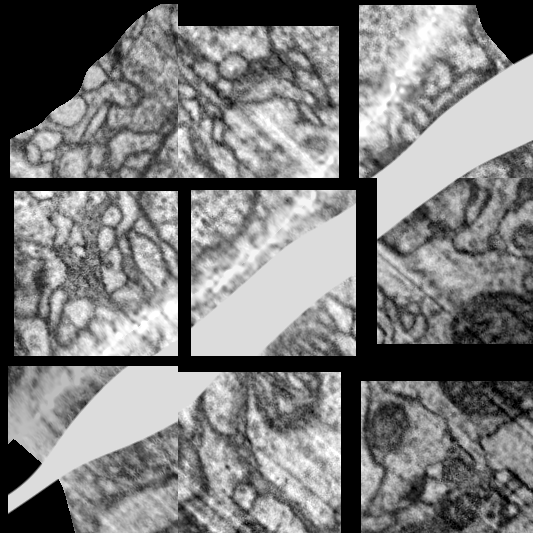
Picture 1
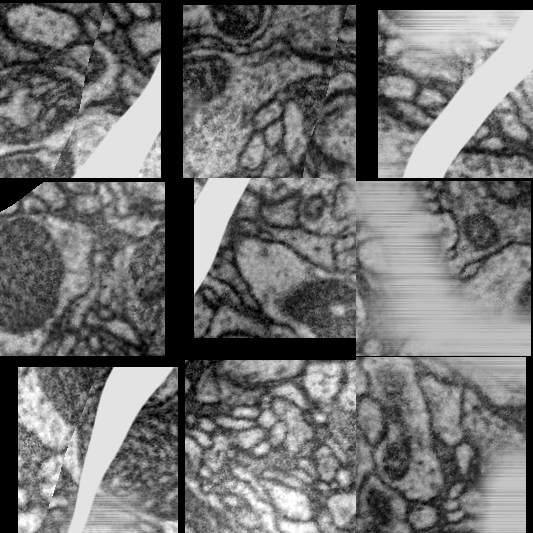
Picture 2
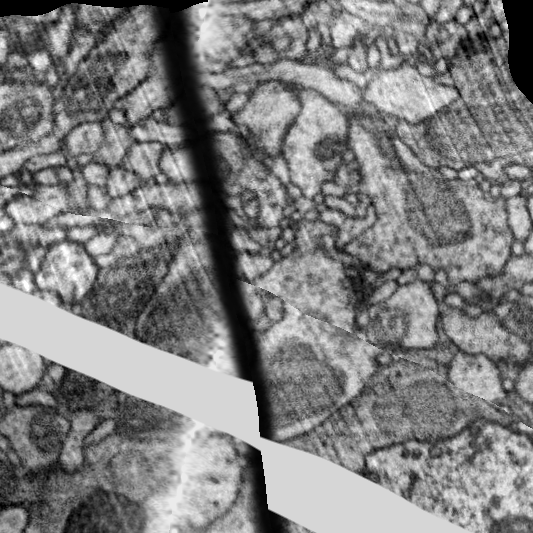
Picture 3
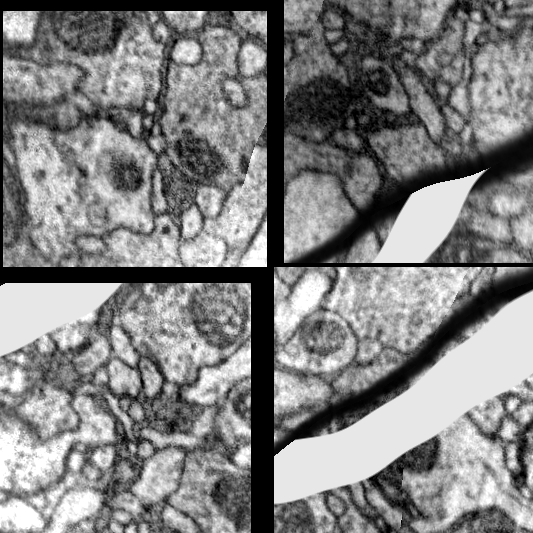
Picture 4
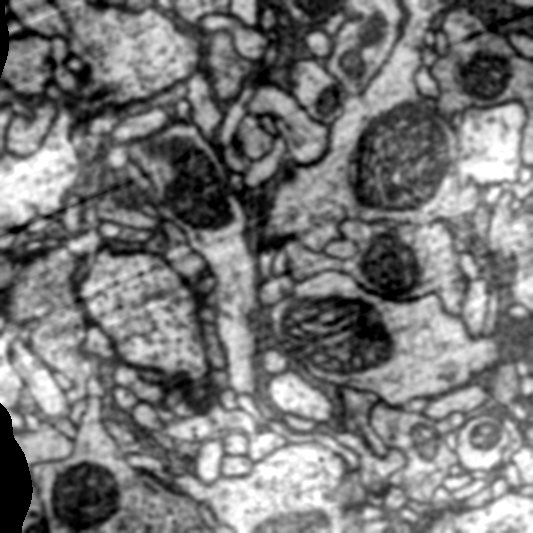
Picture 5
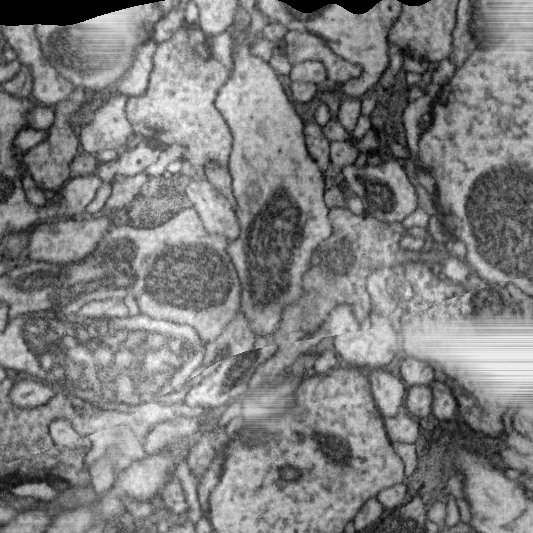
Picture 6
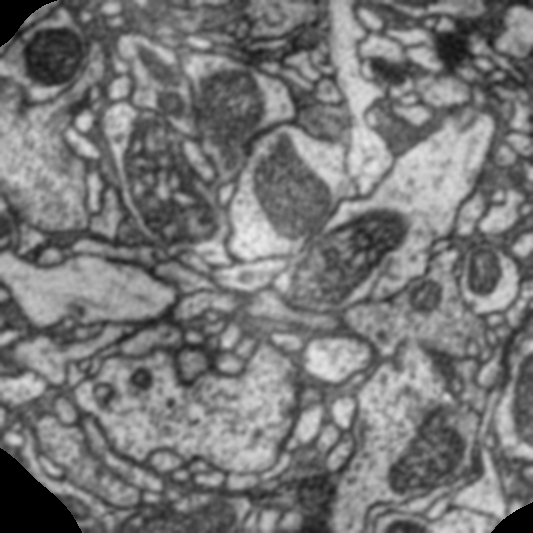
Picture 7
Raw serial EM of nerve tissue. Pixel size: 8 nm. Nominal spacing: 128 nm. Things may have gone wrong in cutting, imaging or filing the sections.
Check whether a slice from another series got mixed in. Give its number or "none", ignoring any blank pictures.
3

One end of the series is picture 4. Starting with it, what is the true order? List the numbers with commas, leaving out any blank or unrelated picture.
4, 1, 5, 2, 7, 6

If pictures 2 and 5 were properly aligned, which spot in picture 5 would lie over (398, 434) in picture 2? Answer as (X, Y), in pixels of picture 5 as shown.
(309, 131)

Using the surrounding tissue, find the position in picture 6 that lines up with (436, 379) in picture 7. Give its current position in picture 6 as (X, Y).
(417, 295)

